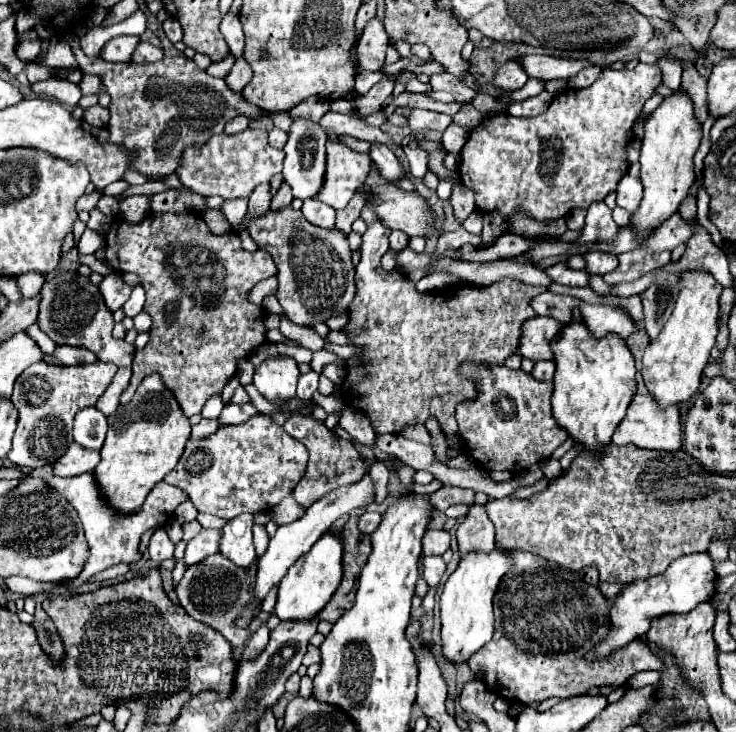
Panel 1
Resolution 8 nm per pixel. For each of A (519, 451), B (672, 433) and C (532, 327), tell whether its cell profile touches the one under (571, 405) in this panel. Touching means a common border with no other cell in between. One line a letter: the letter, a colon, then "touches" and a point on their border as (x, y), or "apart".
A: touches (552, 415)
B: touches (621, 420)
C: touches (553, 340)

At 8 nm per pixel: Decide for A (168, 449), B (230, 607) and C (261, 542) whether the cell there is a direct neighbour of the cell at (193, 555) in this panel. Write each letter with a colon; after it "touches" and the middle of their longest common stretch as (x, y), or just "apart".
A: apart
B: touches (203, 559)
C: apart

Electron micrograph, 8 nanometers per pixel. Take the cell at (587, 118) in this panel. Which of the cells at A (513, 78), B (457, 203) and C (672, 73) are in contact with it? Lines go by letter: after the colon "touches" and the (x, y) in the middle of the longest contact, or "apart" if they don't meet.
A: apart
B: touches (473, 193)
C: touches (662, 73)

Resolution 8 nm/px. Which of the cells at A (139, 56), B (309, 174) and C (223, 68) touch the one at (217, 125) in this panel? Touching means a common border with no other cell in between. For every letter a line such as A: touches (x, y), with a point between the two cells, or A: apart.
A: touches (146, 62)
B: touches (290, 124)
C: touches (213, 76)

